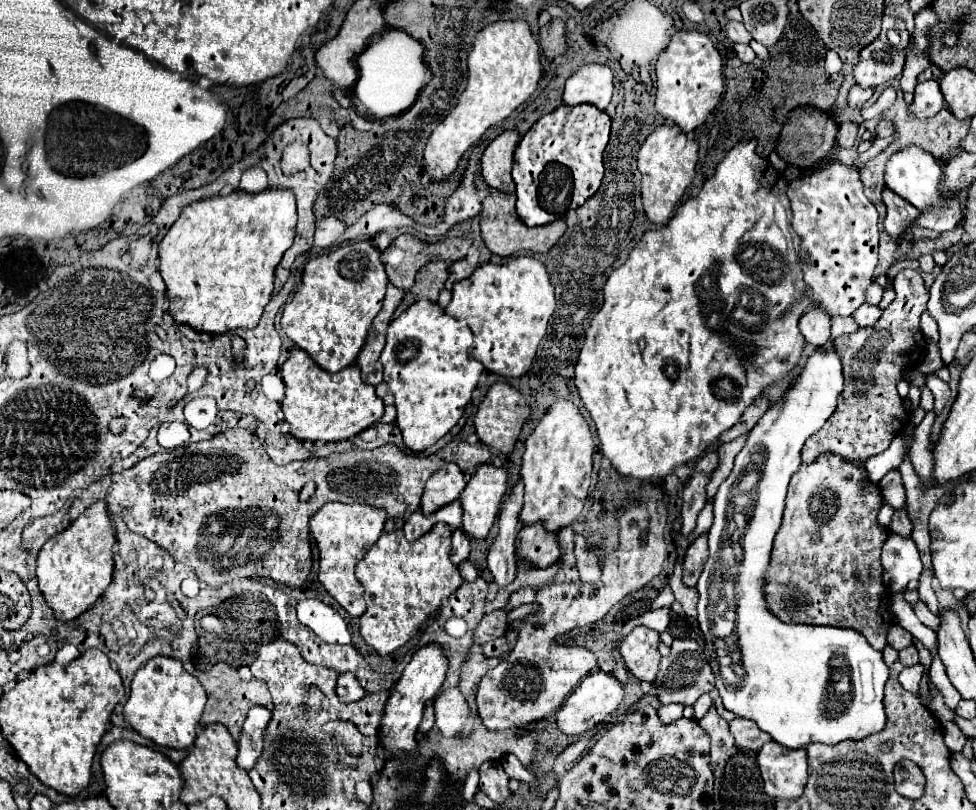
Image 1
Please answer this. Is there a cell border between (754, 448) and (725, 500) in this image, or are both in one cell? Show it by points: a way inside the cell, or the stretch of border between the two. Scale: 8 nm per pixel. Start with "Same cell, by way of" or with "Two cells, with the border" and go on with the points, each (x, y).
Same cell, by way of (737, 469), (724, 491)

